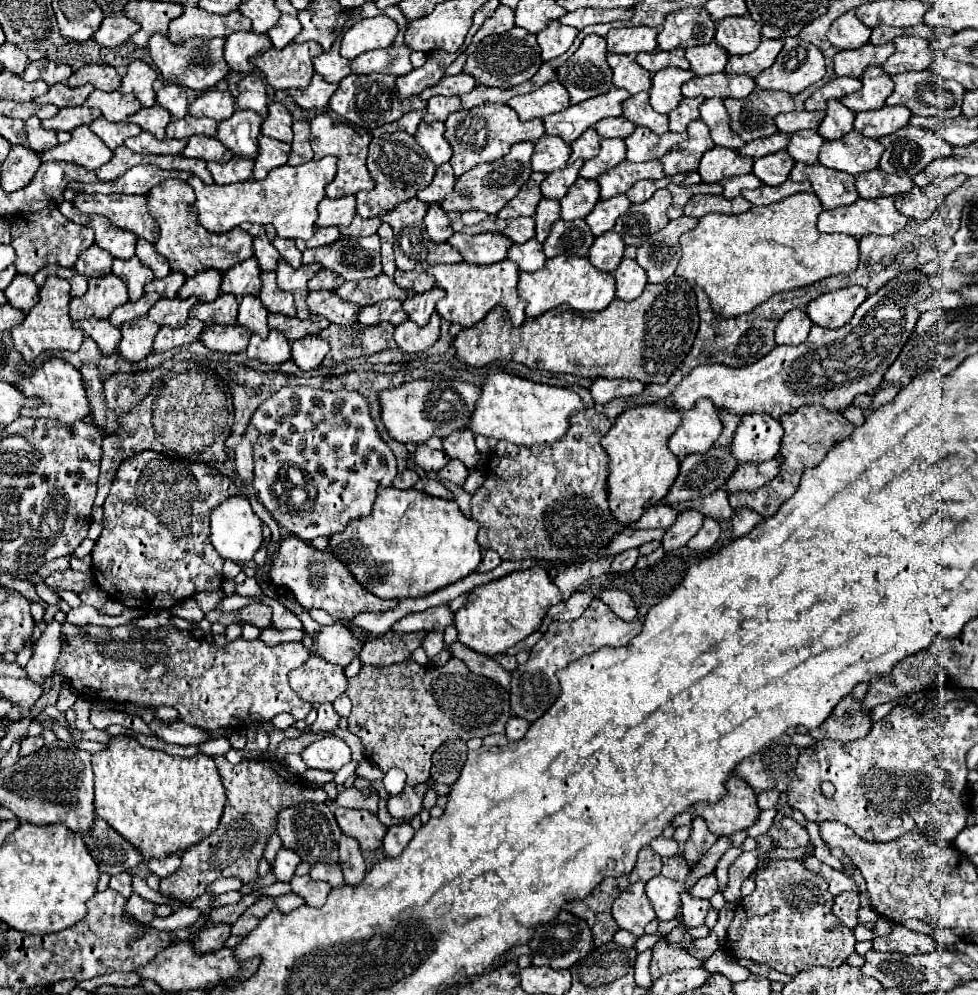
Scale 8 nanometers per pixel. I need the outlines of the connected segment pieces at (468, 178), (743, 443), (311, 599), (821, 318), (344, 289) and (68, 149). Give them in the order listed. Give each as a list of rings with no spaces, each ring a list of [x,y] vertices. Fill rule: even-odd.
[[[517,142],[511,152],[491,164],[481,164],[465,174],[461,174],[457,178],[457,188],[453,190],[453,194],[449,194],[443,202],[441,202],[441,208],[445,212],[451,212],[451,210],[469,210],[469,208],[475,208],[475,210],[483,210],[487,214],[497,214],[517,192],[519,188],[529,180],[531,176],[531,154],[533,154],[533,148],[535,148],[535,142]],[[467,190],[471,192],[467,198],[461,196],[461,192]]]
[[[747,414],[741,418],[739,428],[735,430],[731,450],[737,460],[741,462],[765,462],[777,456],[783,440],[783,428],[779,420],[769,418],[769,414]]]
[[[287,536],[279,542],[279,548],[275,550],[271,562],[269,562],[269,580],[279,586],[293,592],[297,602],[305,608],[321,608],[333,618],[345,618],[351,620],[361,612],[383,612],[397,606],[397,600],[381,600],[361,588],[353,574],[333,556],[329,550],[317,550],[299,536]]]
[[[849,286],[835,292],[827,292],[807,306],[807,316],[813,324],[823,328],[841,328],[859,308],[861,302],[867,300],[867,290],[861,286]]]
[[[379,274],[377,278],[361,280],[361,282],[343,282],[335,292],[339,294],[339,298],[343,298],[347,302],[353,302],[353,304],[359,304],[359,306],[377,304],[385,298],[397,298],[397,300],[403,302],[403,300],[415,296],[413,290],[399,288],[385,274]]]
[[[79,126],[73,130],[73,136],[67,144],[57,144],[53,150],[43,152],[39,158],[43,162],[49,160],[75,162],[79,166],[95,170],[101,164],[109,162],[113,158],[113,152],[105,146],[105,142],[99,136],[95,136],[89,130],[89,126]]]

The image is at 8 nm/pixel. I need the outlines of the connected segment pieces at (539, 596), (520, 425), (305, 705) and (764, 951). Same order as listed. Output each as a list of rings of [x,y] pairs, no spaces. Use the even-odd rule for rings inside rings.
[[[541,566],[513,572],[509,576],[503,576],[501,580],[477,586],[469,598],[467,604],[455,612],[455,628],[457,628],[457,640],[483,654],[483,656],[499,656],[505,654],[511,646],[539,630],[541,620],[549,606],[561,602],[561,592],[549,578],[547,570]]]
[[[505,372],[491,374],[481,386],[481,400],[469,420],[469,430],[487,438],[505,440],[517,446],[551,444],[565,436],[569,428],[569,414],[583,410],[585,404],[569,388],[557,388],[547,384],[535,384],[525,378],[517,378]]]
[[[63,622],[61,624],[61,654],[55,662],[55,672],[61,674],[63,678],[67,678],[73,686],[73,690],[81,696],[85,696],[87,700],[111,700],[111,702],[133,702],[133,704],[141,704],[141,706],[173,706],[177,712],[179,712],[179,720],[185,722],[185,724],[191,724],[191,726],[199,726],[199,728],[205,728],[209,732],[213,730],[243,730],[245,728],[245,720],[273,720],[277,714],[281,712],[289,712],[295,720],[303,720],[309,710],[311,710],[311,704],[309,702],[301,702],[301,698],[289,688],[289,680],[287,680],[287,674],[301,666],[307,658],[309,658],[309,650],[301,644],[301,642],[285,642],[285,644],[277,644],[277,646],[265,646],[261,640],[243,640],[243,638],[237,638],[233,642],[227,642],[225,648],[217,646],[217,644],[209,644],[205,638],[195,638],[191,630],[177,630],[173,626],[161,626],[159,630],[153,628],[153,630],[141,630],[141,628],[135,628],[131,624],[127,626],[117,626],[117,628],[103,628],[103,626],[83,626],[83,628],[77,628],[69,622]]]
[[[769,860],[755,874],[755,892],[741,900],[743,908],[735,908],[733,920],[727,928],[727,948],[735,958],[747,958],[759,964],[769,964],[777,972],[795,976],[801,970],[823,966],[837,968],[849,954],[853,954],[855,938],[849,928],[845,928],[833,914],[833,894],[829,892],[825,880],[819,874],[809,872],[801,860]]]

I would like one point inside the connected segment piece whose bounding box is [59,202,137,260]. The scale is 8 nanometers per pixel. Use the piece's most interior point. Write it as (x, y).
(121, 244)

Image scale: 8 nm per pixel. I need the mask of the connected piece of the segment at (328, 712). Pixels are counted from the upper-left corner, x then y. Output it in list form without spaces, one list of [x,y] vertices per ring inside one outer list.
[[[325,702],[317,708],[317,720],[311,726],[311,730],[313,730],[313,734],[325,732],[325,730],[335,730],[337,722],[339,722],[339,714],[335,712],[335,708],[329,702]]]

